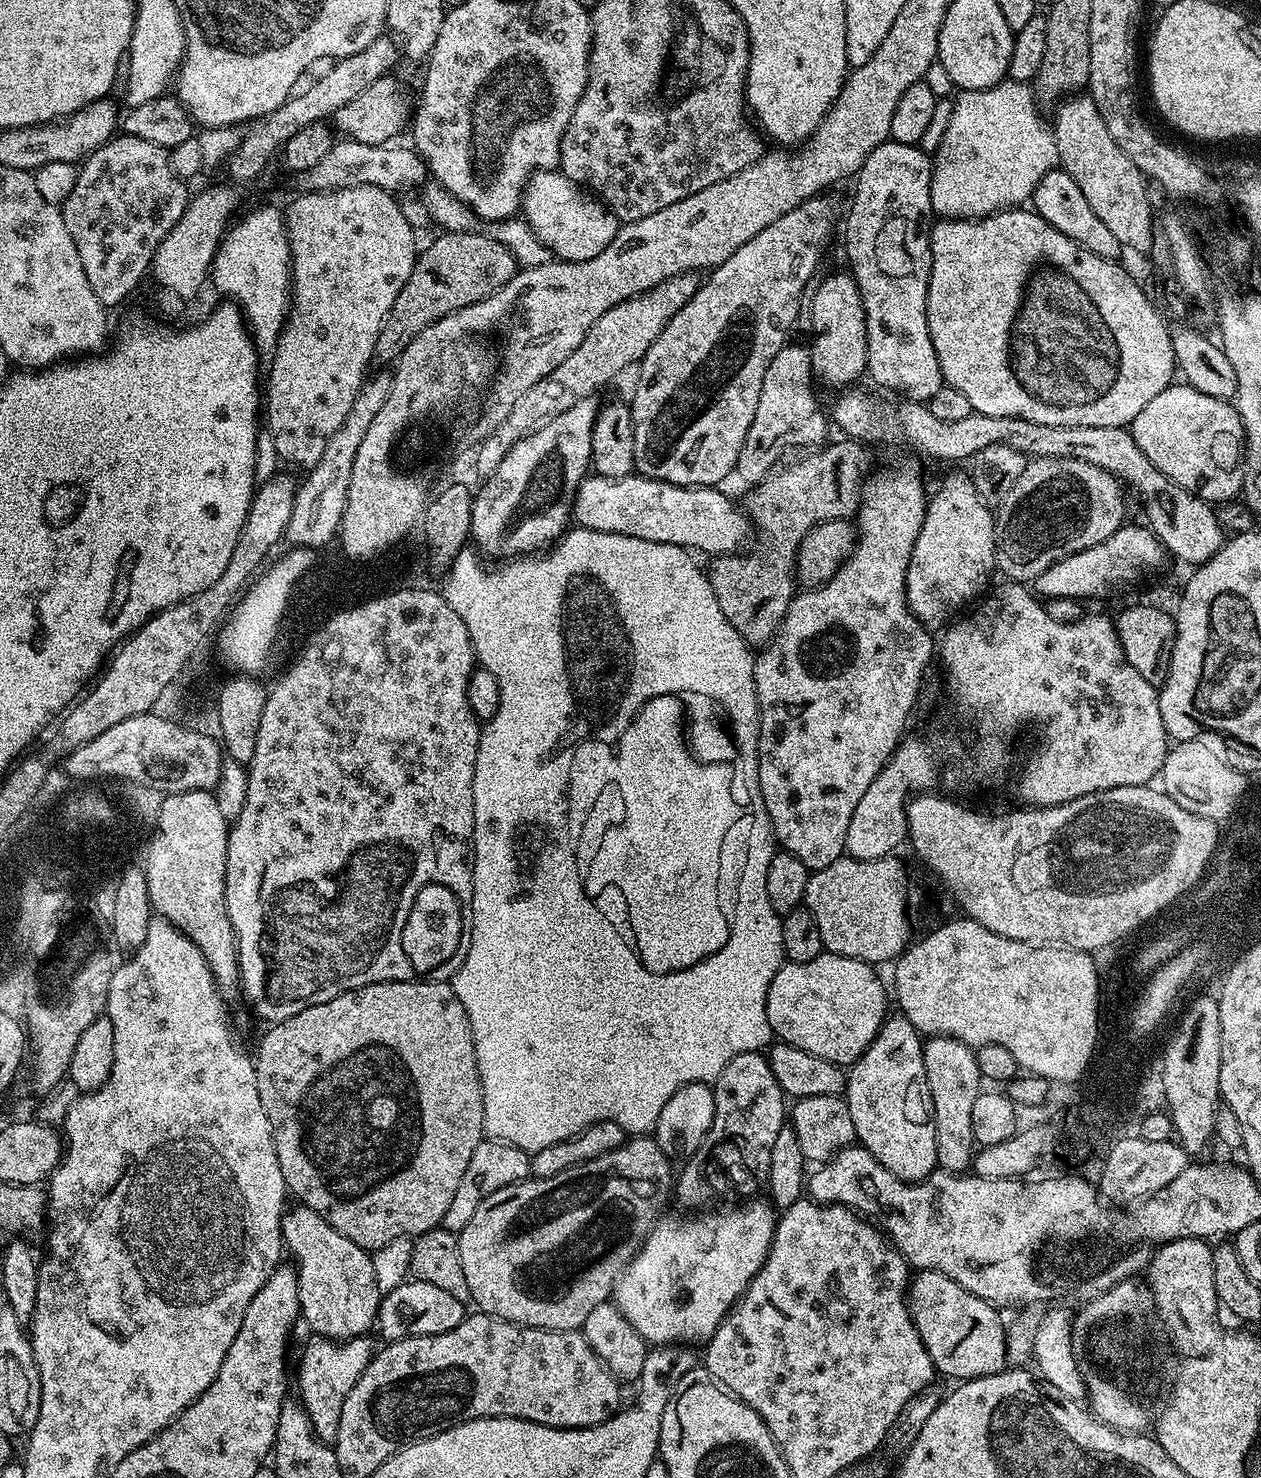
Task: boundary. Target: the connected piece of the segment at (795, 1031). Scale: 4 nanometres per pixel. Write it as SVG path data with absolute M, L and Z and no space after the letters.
M827 950L814 958L814 962L781 964L766 994L766 1018L772 1027L773 1037L790 1046L798 1046L798 1050L818 1054L818 1058L826 1058L826 1062L841 1066L855 1064L856 1059L868 1049L870 1042L874 1042L890 1012L889 993L888 996L884 993L884 984L876 972L879 971L864 960L846 958Z

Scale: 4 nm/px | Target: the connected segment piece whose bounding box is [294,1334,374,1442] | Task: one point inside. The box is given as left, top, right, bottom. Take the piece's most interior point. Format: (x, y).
(329, 1369)

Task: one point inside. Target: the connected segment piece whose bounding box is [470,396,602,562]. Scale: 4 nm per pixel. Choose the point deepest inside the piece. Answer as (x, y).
(522, 509)

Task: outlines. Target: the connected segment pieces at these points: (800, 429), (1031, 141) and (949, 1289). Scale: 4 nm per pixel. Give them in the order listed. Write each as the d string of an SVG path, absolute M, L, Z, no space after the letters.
M789 343L774 354L770 366L766 366L766 378L762 378L762 394L758 394L754 422L750 422L750 430L746 430L746 442L742 442L734 469L735 475L745 480L745 485L758 484L767 478L791 448L812 450L829 439L830 420L825 409L824 412L820 409L812 384L811 347Z
M1005 79L992 88L961 91L959 95L952 100L950 126L946 126L940 149L934 154L930 186L933 213L949 220L978 220L1005 208L1027 205L1040 179L1051 168L1061 167L1053 129L1040 121L1035 91L1027 83Z
M917 1271L908 1285L908 1309L914 1326L926 1346L932 1359L933 1369L944 1376L953 1376L953 1381L976 1380L980 1376L989 1376L1004 1371L1009 1363L1007 1354L1006 1320L999 1316L998 1308L976 1297L969 1290L946 1278L941 1272Z

